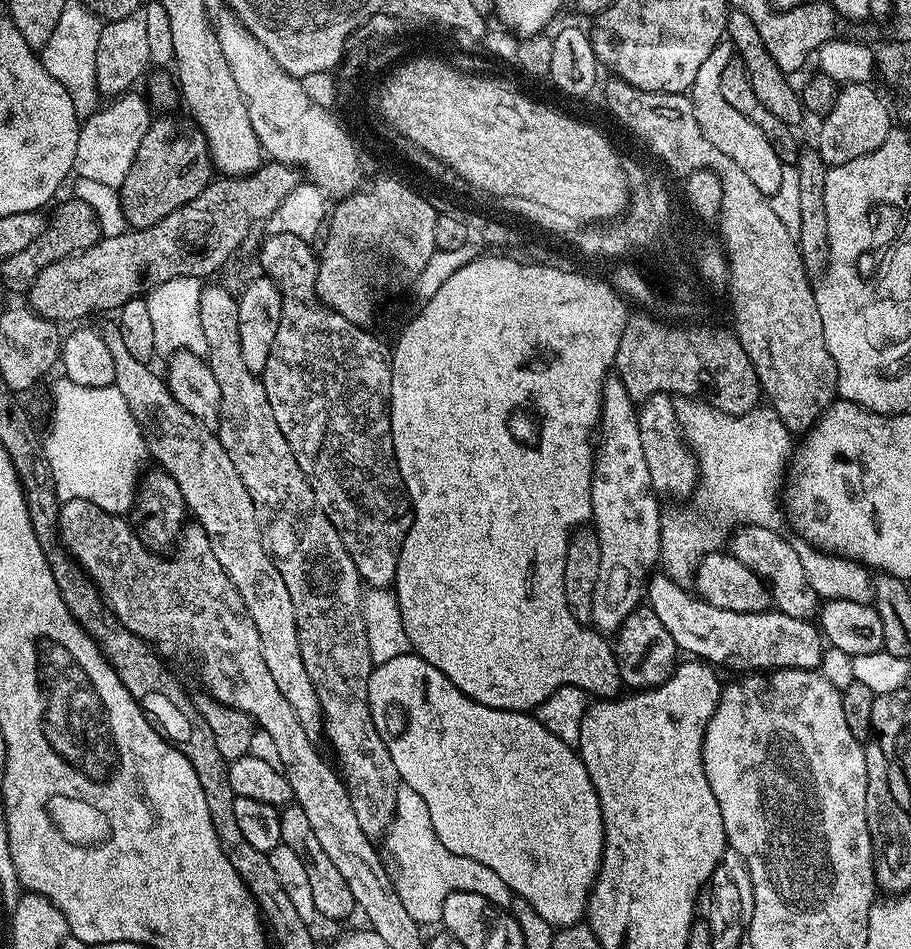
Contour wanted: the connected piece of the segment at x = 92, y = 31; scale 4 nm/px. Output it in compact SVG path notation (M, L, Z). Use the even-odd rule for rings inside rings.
M70 2L58 17L58 26L54 26L54 35L50 37L50 42L46 42L46 46L38 52L50 78L66 86L66 94L70 94L70 102L74 102L74 110L80 118L87 118L97 111L100 104L98 102L102 100L102 93L96 82L96 59L101 27L101 17L97 16L87 3Z

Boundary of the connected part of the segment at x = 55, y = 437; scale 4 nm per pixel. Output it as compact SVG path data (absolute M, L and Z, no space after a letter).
M57 380L52 388L52 421L42 439L58 498L94 502L113 514L131 513L144 459L150 456L143 428L115 386L78 386L78 382Z

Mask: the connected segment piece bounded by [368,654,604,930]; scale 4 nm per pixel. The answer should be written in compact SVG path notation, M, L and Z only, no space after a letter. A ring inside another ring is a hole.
M409 654L390 658L390 662L375 665L370 674L368 683L368 701L370 714L377 720L378 734L386 742L390 750L390 758L394 758L394 767L403 784L410 786L426 802L426 810L430 810L430 826L434 826L434 834L438 834L438 842L446 846L454 854L462 858L474 858L474 862L482 862L482 866L490 866L506 886L510 886L513 897L525 900L539 919L545 924L552 925L553 929L569 928L571 924L579 924L585 919L588 911L588 896L596 885L596 875L600 872L602 850L604 849L604 823L602 822L602 806L598 802L598 794L594 790L594 782L590 782L590 774L586 774L586 766L580 761L580 753L575 747L562 738L554 738L542 722L536 720L535 715L527 712L507 712L490 706L475 704L442 670L430 666L420 656Z

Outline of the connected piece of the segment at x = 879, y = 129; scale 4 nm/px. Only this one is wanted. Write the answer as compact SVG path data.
M871 83L845 84L834 102L834 110L819 121L820 142L818 149L821 158L828 166L854 162L854 158L871 156L874 150L889 143L888 135L892 132L892 116L884 105L884 100L872 89Z

